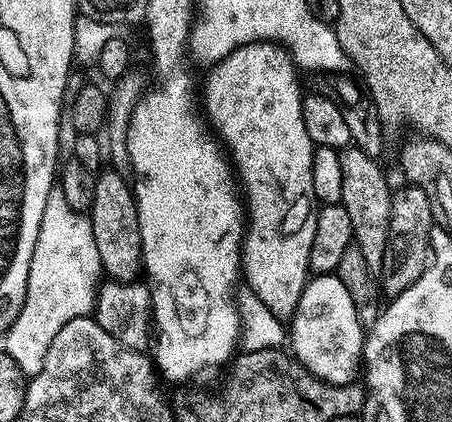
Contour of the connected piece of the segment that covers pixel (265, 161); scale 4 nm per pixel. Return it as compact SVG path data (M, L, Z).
M249 43L213 64L209 71L204 105L208 107L206 111L219 140L228 145L248 206L248 228L243 244L244 283L260 297L260 301L264 301L264 305L268 305L276 318L290 321L312 275L310 254L320 206L312 193L315 146L308 137L308 129L304 129L304 90L298 84L300 71L290 51L281 43Z

